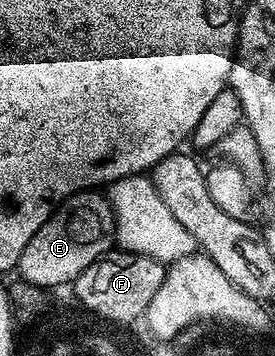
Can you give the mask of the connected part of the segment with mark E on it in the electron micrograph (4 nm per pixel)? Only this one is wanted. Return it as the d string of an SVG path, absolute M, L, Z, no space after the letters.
M98 190L75 192L58 205L50 220L32 234L32 242L24 246L16 269L21 279L45 290L69 285L92 262L115 247L114 211L109 199L100 193Z

